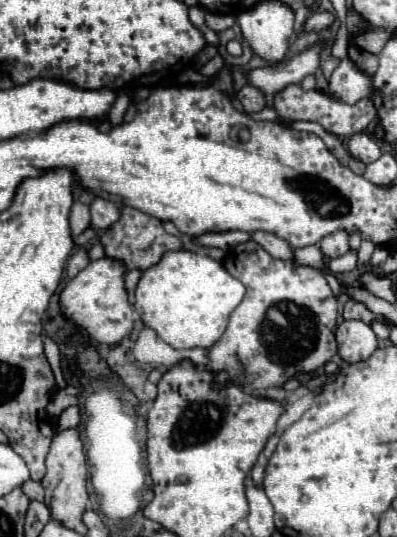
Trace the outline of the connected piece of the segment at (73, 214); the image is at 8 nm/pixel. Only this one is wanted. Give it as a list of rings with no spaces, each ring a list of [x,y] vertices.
[[[76,201],[74,207],[72,207],[72,211],[70,211],[70,229],[72,229],[72,235],[76,237],[84,229],[88,229],[90,227],[88,221],[90,221],[90,207],[84,205],[84,203],[80,203],[80,201]]]

